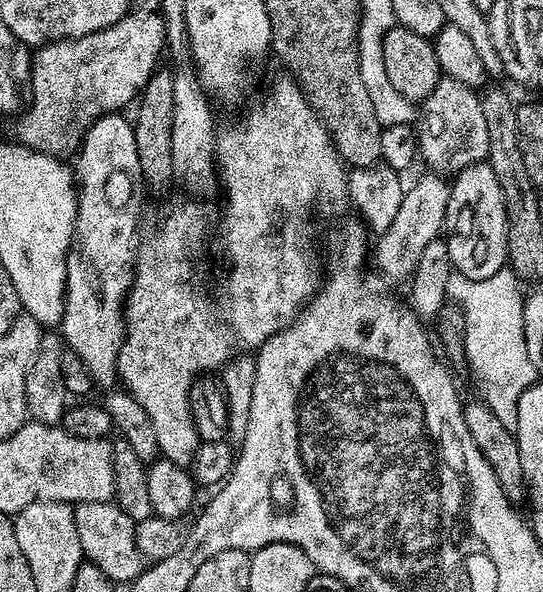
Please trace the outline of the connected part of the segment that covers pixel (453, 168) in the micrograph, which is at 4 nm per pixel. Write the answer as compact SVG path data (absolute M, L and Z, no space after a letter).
M446 76L440 77L433 92L423 99L421 117L417 122L419 158L427 161L432 171L443 176L454 176L473 164L486 162L489 131L479 99L480 95L472 87Z

